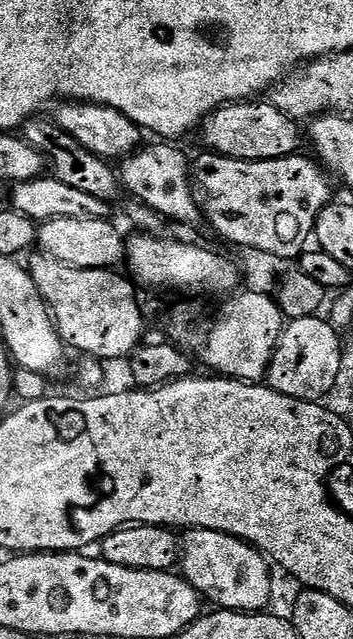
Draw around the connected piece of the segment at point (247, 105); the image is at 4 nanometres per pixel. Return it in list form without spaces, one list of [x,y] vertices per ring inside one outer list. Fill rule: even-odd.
[[[251,99],[235,101],[217,109],[205,122],[207,150],[223,157],[241,161],[267,161],[295,156],[304,141],[304,133],[298,130],[299,122],[280,111],[269,100]]]

